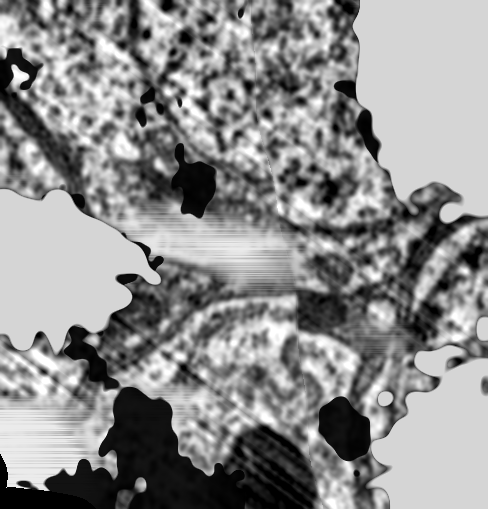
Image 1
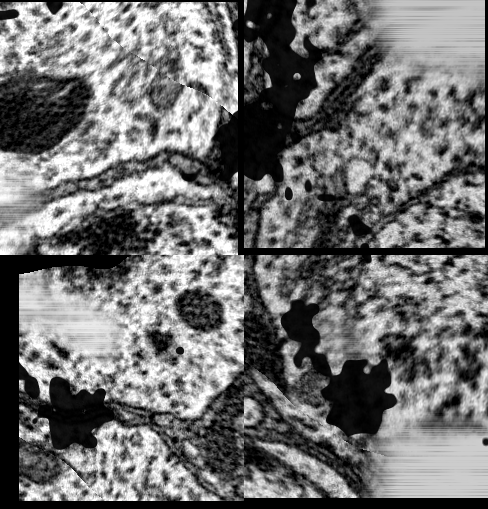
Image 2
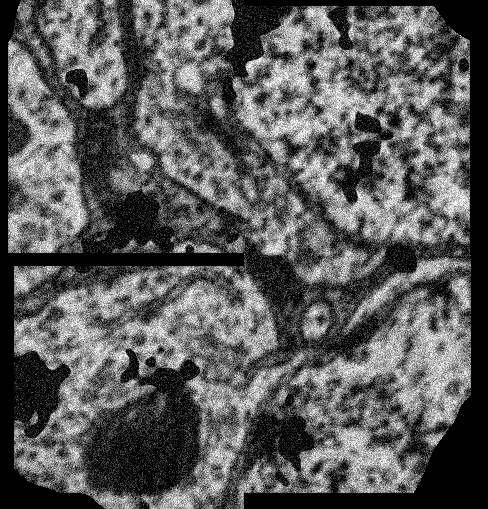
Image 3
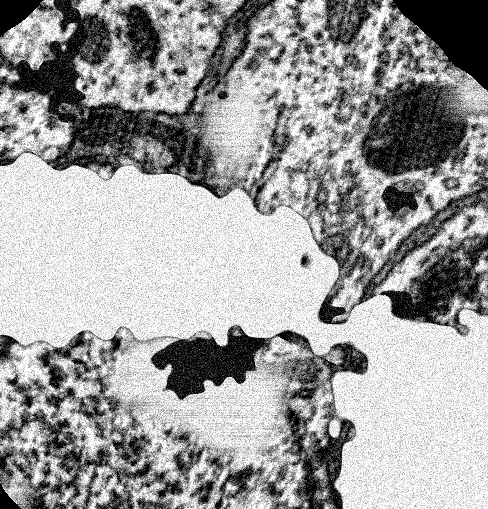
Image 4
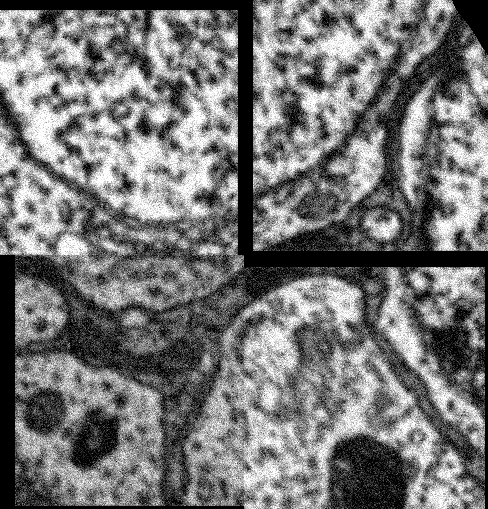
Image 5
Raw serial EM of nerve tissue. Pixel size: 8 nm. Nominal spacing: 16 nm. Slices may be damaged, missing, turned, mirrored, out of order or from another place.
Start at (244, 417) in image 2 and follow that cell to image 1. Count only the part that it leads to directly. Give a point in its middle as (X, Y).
(381, 313)

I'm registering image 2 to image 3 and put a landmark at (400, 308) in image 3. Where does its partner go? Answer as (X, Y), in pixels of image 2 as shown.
(297, 484)

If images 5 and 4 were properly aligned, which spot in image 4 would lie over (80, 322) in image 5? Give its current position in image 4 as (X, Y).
(84, 141)

